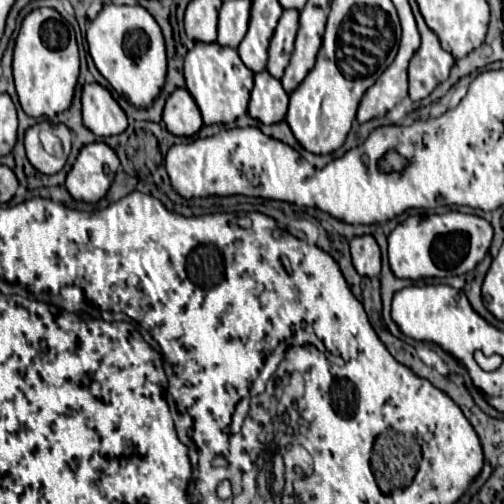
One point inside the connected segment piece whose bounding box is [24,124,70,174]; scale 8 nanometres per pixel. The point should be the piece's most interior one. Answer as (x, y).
(39, 158)

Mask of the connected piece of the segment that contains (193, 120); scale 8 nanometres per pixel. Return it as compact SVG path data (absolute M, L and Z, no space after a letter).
M178 88L164 106L162 120L174 136L194 136L202 128L202 116L186 88Z

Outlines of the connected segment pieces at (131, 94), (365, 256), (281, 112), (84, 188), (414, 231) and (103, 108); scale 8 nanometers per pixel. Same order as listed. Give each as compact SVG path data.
M104 6L86 32L90 56L110 86L136 108L150 108L166 82L166 48L156 20L142 6Z
M360 236L350 240L352 264L360 276L374 278L380 274L380 248L372 236Z
M266 70L254 74L254 90L250 96L248 114L262 124L282 122L288 110L288 94L280 80L272 78Z
M92 142L80 150L76 164L68 172L66 188L74 200L94 204L106 196L118 168L120 160L110 146Z
M446 212L432 216L410 216L388 236L388 260L396 278L444 278L462 276L476 268L492 244L492 226L484 218Z
M86 84L82 90L82 116L84 124L96 136L116 136L128 128L124 110L112 94L100 84Z

